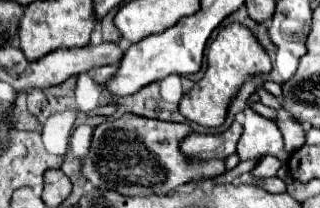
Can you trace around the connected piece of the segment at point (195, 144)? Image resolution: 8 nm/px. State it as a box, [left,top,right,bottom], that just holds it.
[181,120,241,160]

